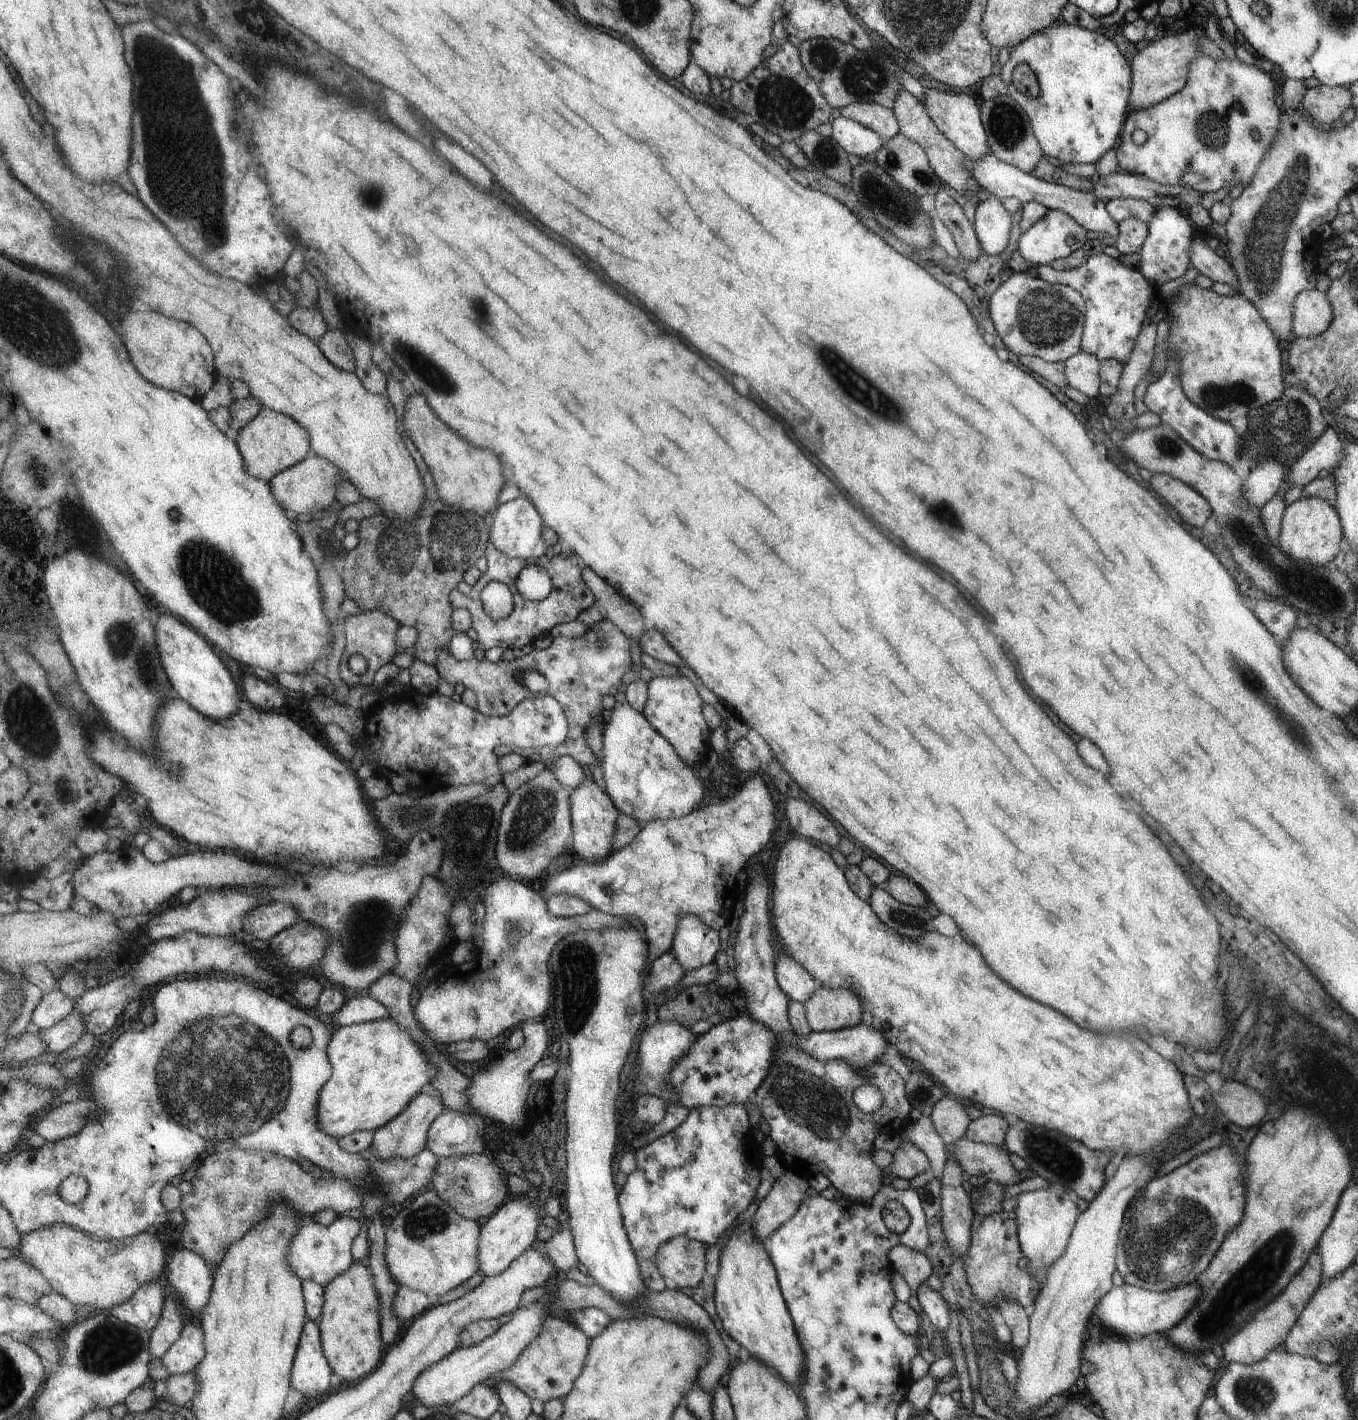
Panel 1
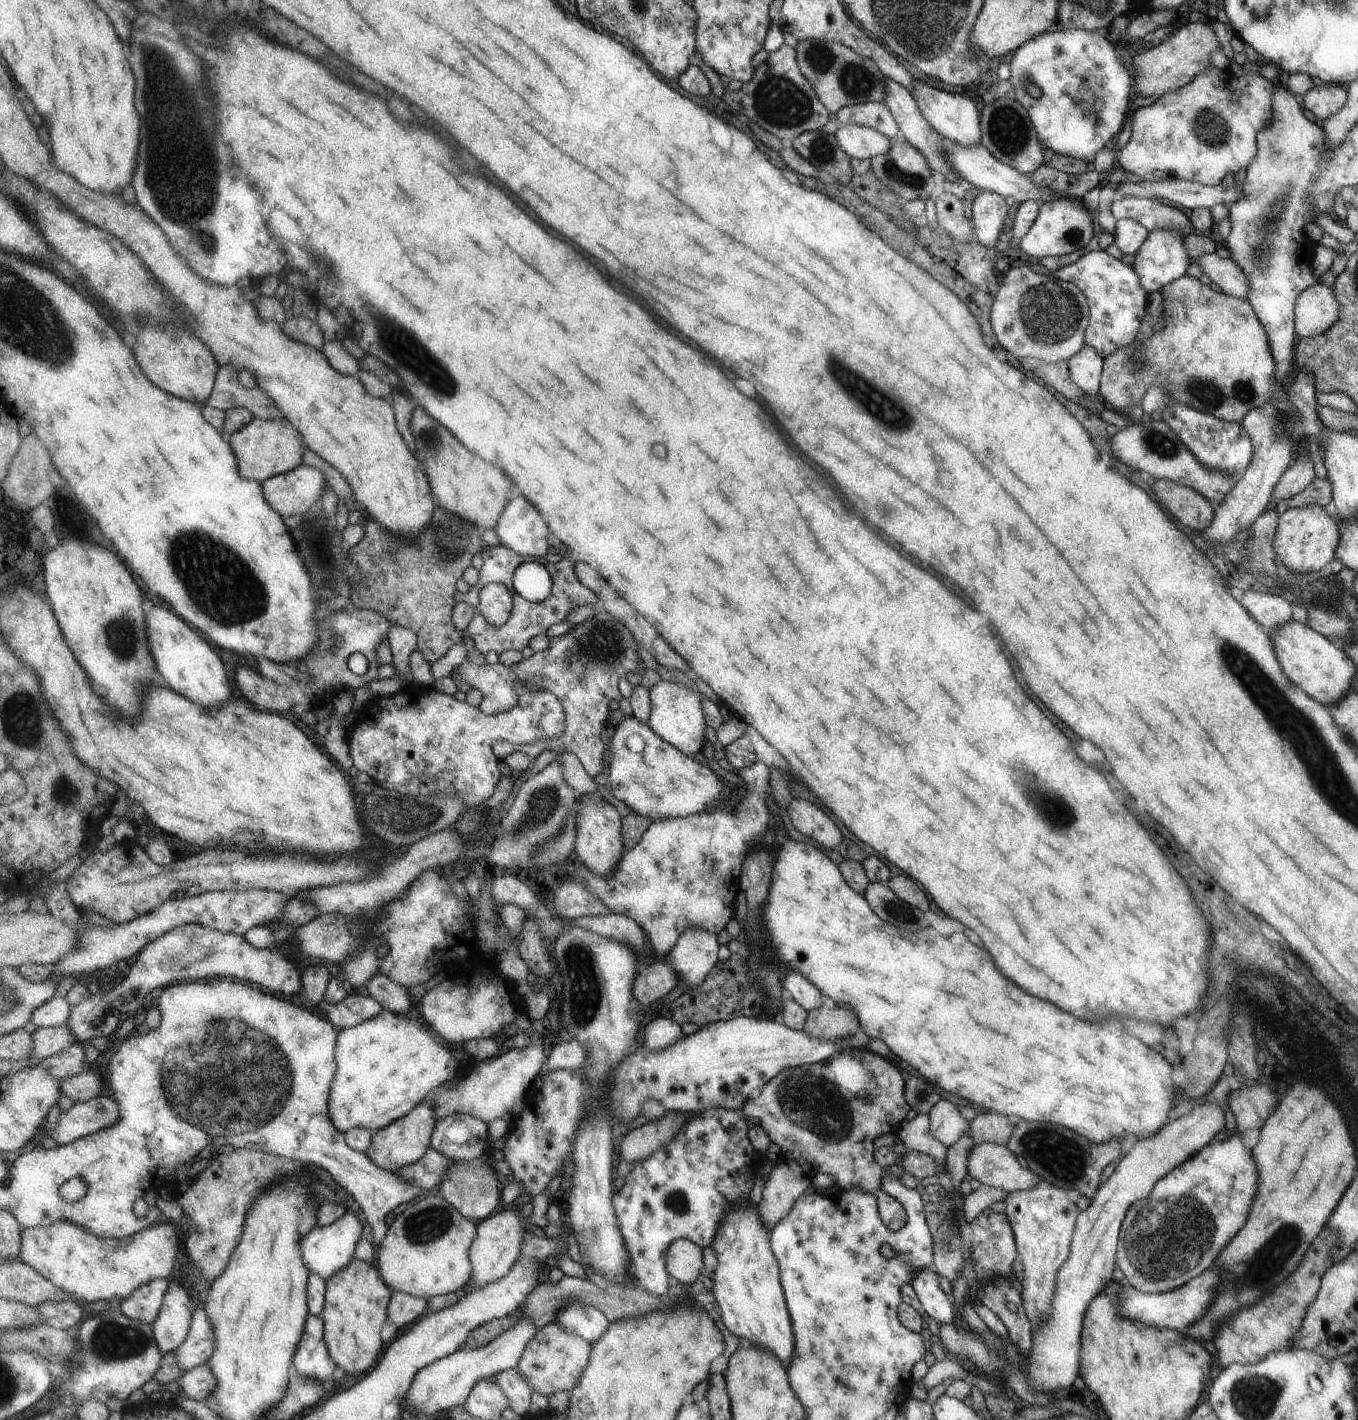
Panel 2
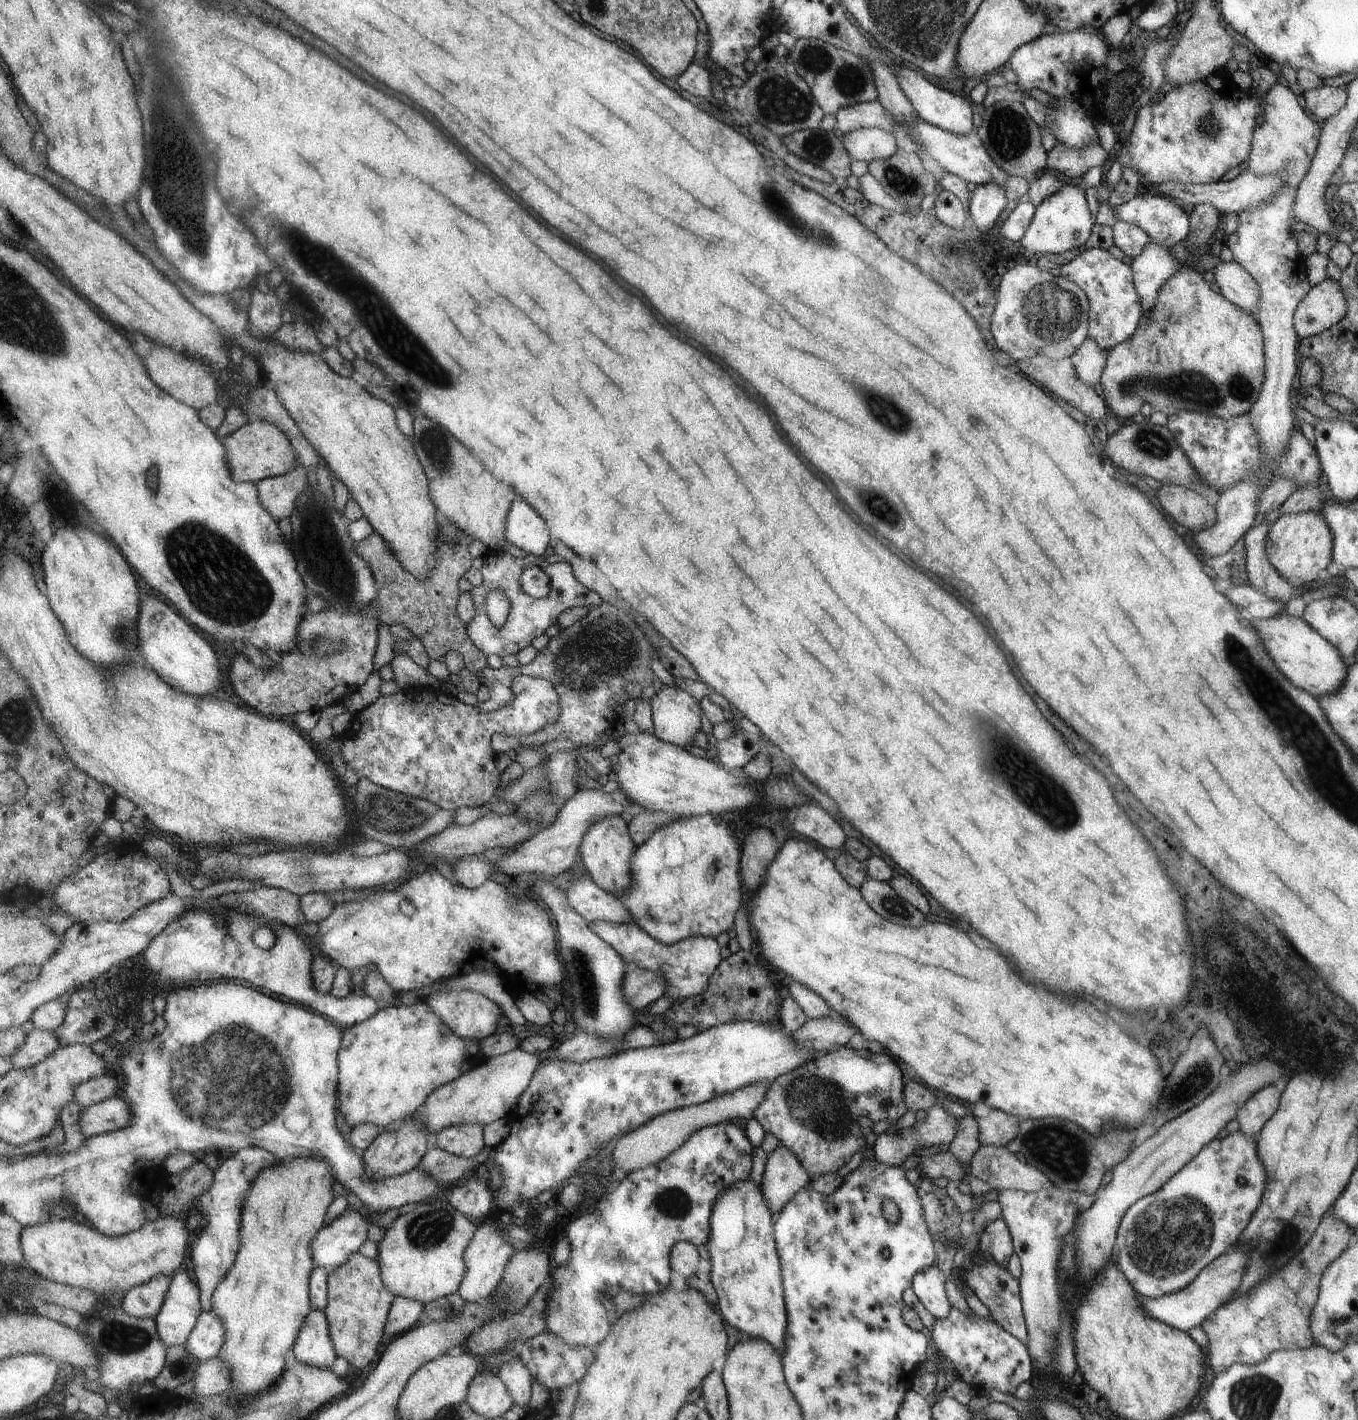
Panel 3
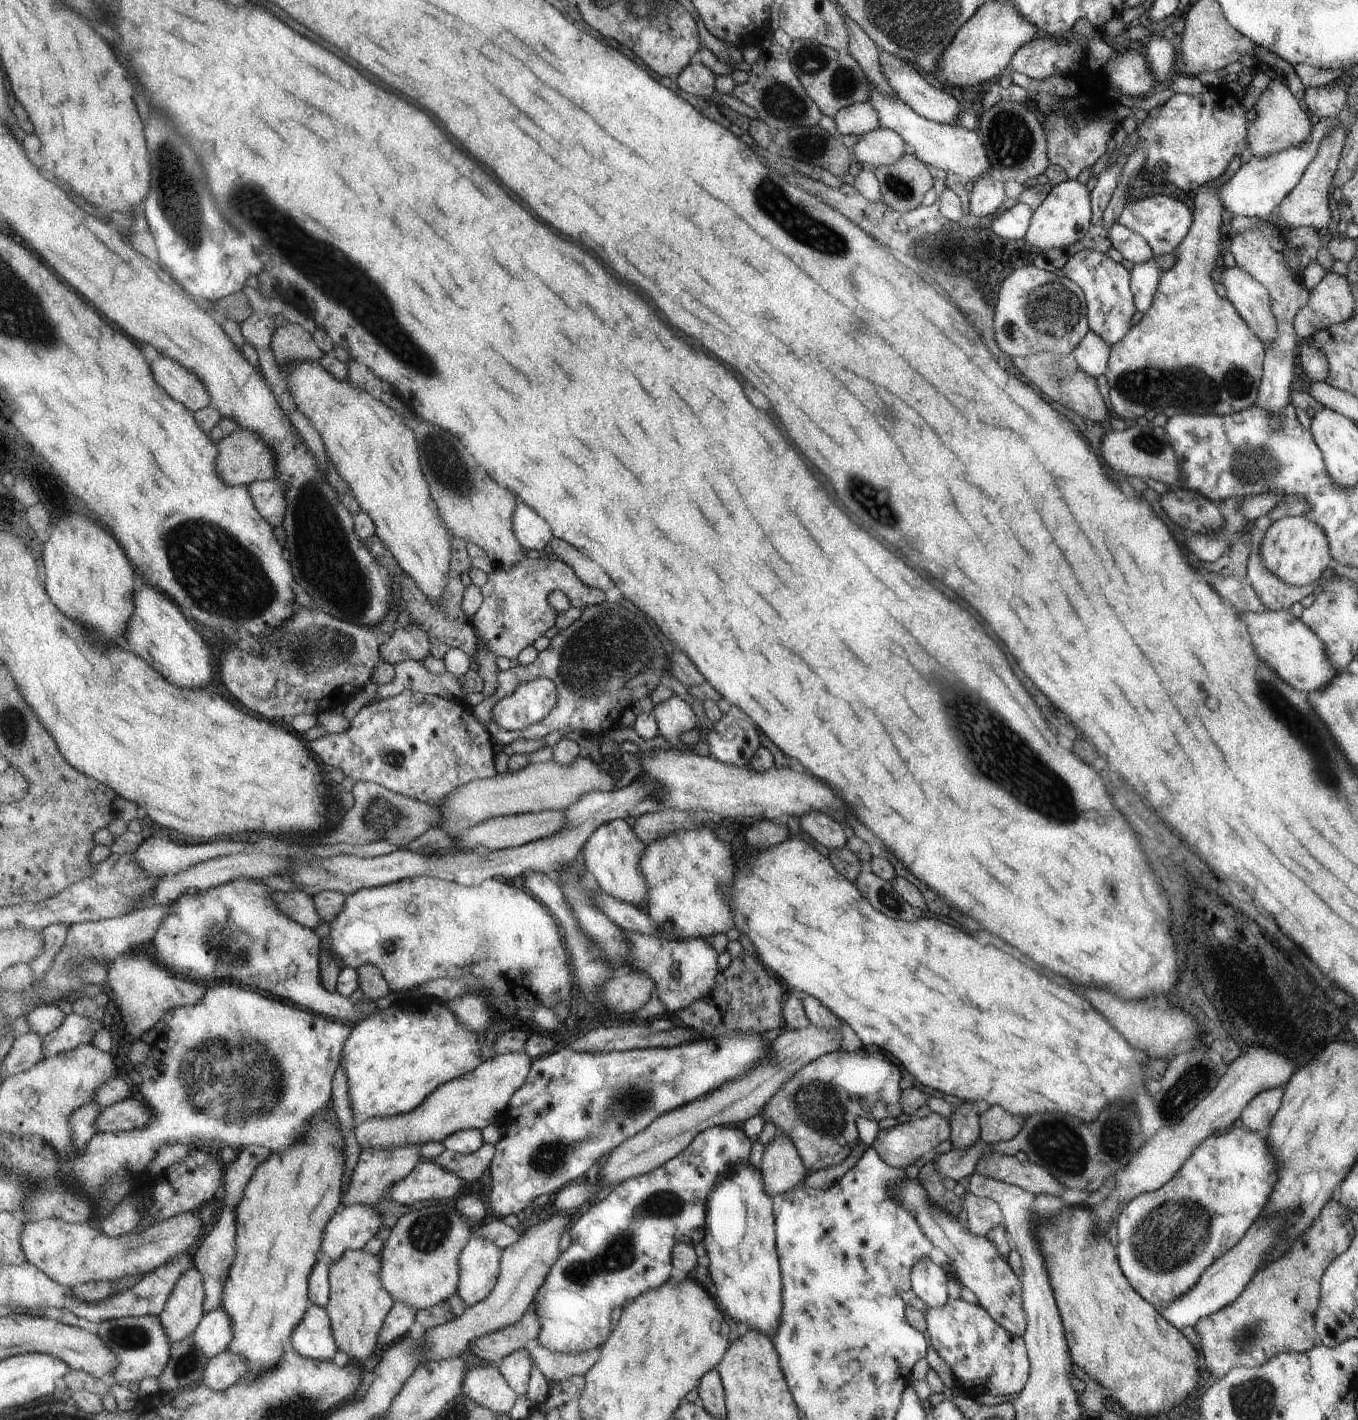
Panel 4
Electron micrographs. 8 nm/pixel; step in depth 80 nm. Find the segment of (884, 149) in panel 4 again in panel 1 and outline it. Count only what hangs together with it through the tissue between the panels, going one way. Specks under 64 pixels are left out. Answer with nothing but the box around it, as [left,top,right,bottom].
[830,116,885,157]

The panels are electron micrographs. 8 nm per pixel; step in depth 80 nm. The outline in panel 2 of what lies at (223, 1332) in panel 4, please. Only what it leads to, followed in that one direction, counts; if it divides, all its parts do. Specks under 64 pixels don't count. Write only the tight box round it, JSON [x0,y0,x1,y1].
[175,1305,216,1371]

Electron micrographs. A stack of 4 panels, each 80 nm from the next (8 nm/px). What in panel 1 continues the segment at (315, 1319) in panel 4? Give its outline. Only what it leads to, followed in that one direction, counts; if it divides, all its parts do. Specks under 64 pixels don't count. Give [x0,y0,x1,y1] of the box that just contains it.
[292,1319,333,1398]

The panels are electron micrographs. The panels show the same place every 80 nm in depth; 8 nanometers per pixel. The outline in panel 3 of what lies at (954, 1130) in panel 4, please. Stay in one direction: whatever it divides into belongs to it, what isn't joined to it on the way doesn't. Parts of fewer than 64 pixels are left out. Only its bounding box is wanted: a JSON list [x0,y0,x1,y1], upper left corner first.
[948,1113,979,1170]

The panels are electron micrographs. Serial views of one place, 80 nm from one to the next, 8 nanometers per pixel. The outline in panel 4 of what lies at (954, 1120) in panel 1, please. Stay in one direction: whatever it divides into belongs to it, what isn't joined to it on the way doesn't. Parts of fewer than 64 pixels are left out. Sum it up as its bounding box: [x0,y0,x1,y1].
[871,1112,950,1169]

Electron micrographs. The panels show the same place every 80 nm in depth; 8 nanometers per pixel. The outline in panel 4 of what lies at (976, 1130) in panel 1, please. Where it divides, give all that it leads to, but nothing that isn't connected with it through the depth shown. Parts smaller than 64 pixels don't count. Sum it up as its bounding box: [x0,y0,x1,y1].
[978,1105,1025,1144]

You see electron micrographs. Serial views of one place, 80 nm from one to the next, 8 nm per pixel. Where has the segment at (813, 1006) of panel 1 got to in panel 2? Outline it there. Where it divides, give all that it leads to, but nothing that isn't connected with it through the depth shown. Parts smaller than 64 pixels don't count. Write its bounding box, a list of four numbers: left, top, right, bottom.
[801,1001,859,1039]

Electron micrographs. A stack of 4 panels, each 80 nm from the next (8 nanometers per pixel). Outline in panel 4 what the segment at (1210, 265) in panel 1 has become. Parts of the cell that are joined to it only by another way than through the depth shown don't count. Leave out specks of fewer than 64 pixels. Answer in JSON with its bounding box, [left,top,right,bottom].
[1221,266,1276,345]

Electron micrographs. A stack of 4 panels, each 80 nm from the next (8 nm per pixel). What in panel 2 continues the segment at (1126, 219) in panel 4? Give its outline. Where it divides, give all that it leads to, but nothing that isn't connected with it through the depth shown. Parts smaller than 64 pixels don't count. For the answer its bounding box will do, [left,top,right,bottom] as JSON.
[1111,196,1192,237]

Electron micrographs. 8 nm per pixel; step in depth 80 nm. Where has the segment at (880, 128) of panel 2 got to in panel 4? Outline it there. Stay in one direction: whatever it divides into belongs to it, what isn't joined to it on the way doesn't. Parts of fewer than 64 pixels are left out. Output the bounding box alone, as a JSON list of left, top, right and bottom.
[832,102,878,135]

